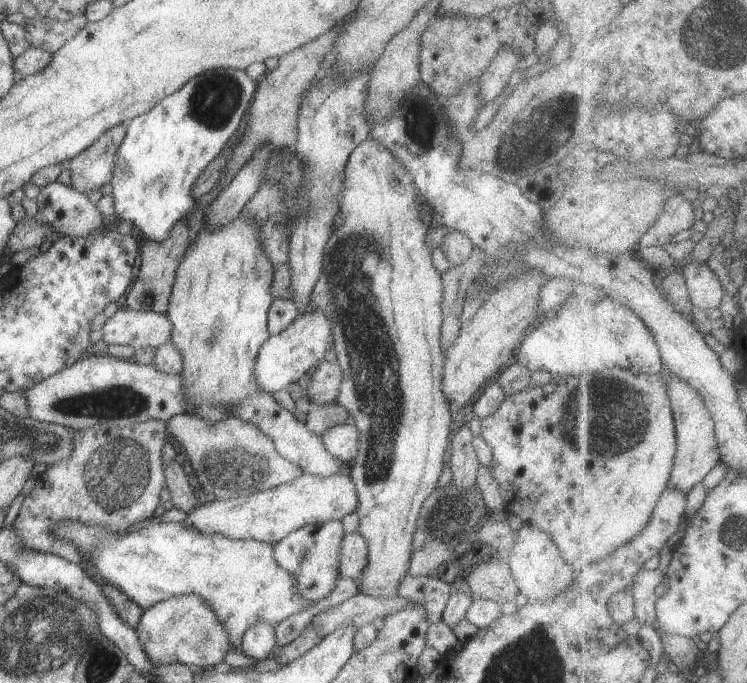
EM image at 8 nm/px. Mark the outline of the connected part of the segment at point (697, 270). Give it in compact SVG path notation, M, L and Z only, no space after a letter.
M690 260L686 274L694 304L708 312L718 310L724 302L726 290L722 280L706 262Z

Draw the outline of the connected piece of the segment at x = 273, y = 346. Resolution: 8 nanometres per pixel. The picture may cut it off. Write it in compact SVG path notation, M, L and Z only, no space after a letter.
M313 307L310 312L301 312L296 320L280 334L270 335L270 338L262 344L256 364L254 364L254 378L260 390L266 393L277 393L288 389L290 384L298 383L305 374L311 374L313 370L324 361L327 350L334 348L332 338L332 318L324 314L322 308Z

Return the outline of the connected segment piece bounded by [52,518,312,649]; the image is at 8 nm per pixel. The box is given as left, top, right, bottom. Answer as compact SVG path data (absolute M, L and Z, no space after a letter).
M148 519L126 532L60 520L52 528L56 540L76 544L78 552L92 562L94 572L120 588L143 611L160 601L196 594L212 608L228 632L230 643L239 649L244 633L260 620L270 626L307 610L312 604L298 594L296 580L274 558L274 545L257 540L232 540L222 534L202 534L186 524Z

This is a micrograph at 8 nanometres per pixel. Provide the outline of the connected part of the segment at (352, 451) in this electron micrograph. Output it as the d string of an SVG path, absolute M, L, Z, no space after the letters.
M349 420L326 430L321 436L326 450L342 464L351 465L358 454L358 430Z

